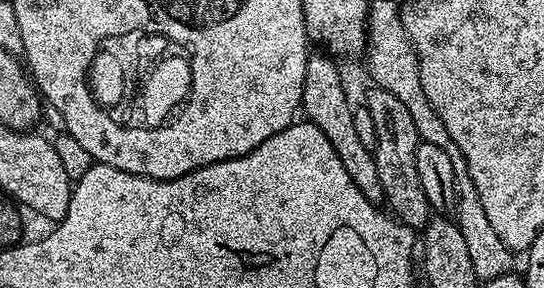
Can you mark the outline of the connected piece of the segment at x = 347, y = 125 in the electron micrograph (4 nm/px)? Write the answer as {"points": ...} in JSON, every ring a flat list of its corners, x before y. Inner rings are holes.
{"points":[[308,53,301,110,306,121,321,128,321,132,325,132,325,140,333,144,333,152,337,152,345,172,349,172,349,180,353,180,353,184,361,188,361,196,365,196,365,200,379,204,384,201,384,196,381,179,377,177,375,156,372,149,361,144,360,138,356,135,353,125,353,102,347,99,347,90,343,87,343,78,339,75,339,66,335,62,338,61,326,53]]}

